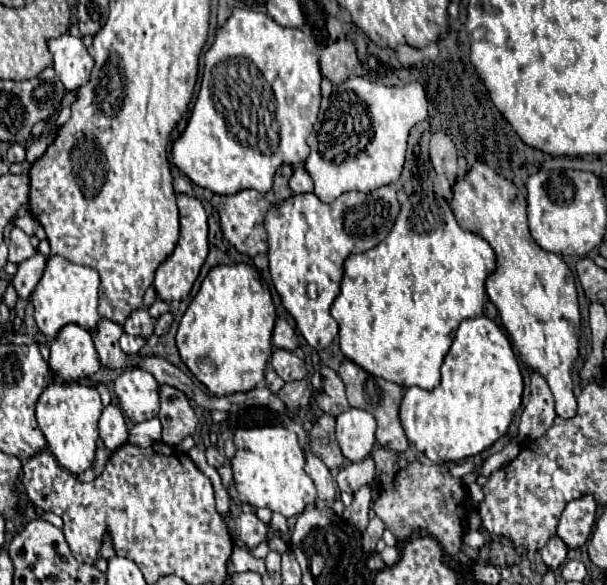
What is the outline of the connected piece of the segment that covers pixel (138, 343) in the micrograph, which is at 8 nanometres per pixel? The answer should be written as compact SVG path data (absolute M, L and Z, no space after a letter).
M127 333L121 335L121 349L123 349L125 353L139 353L143 345L145 345L145 339L143 339L143 337L127 335Z

